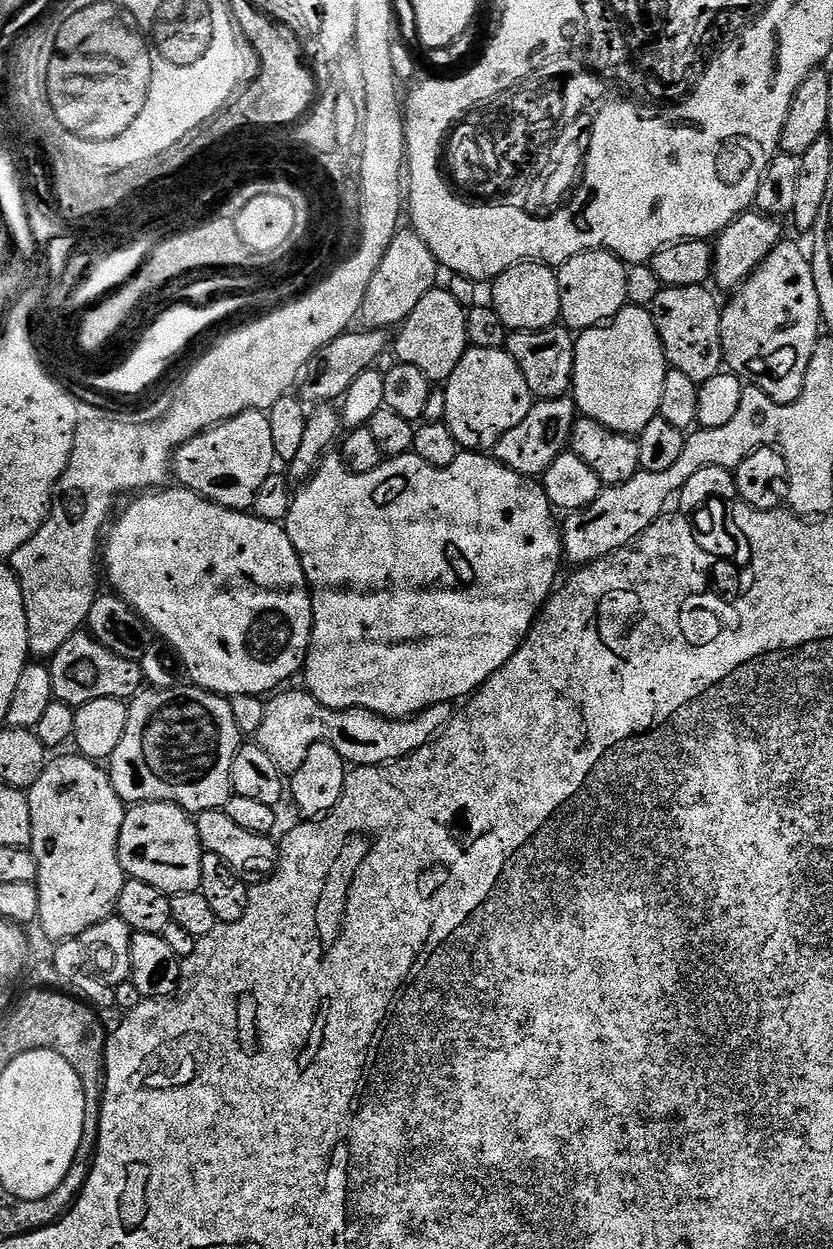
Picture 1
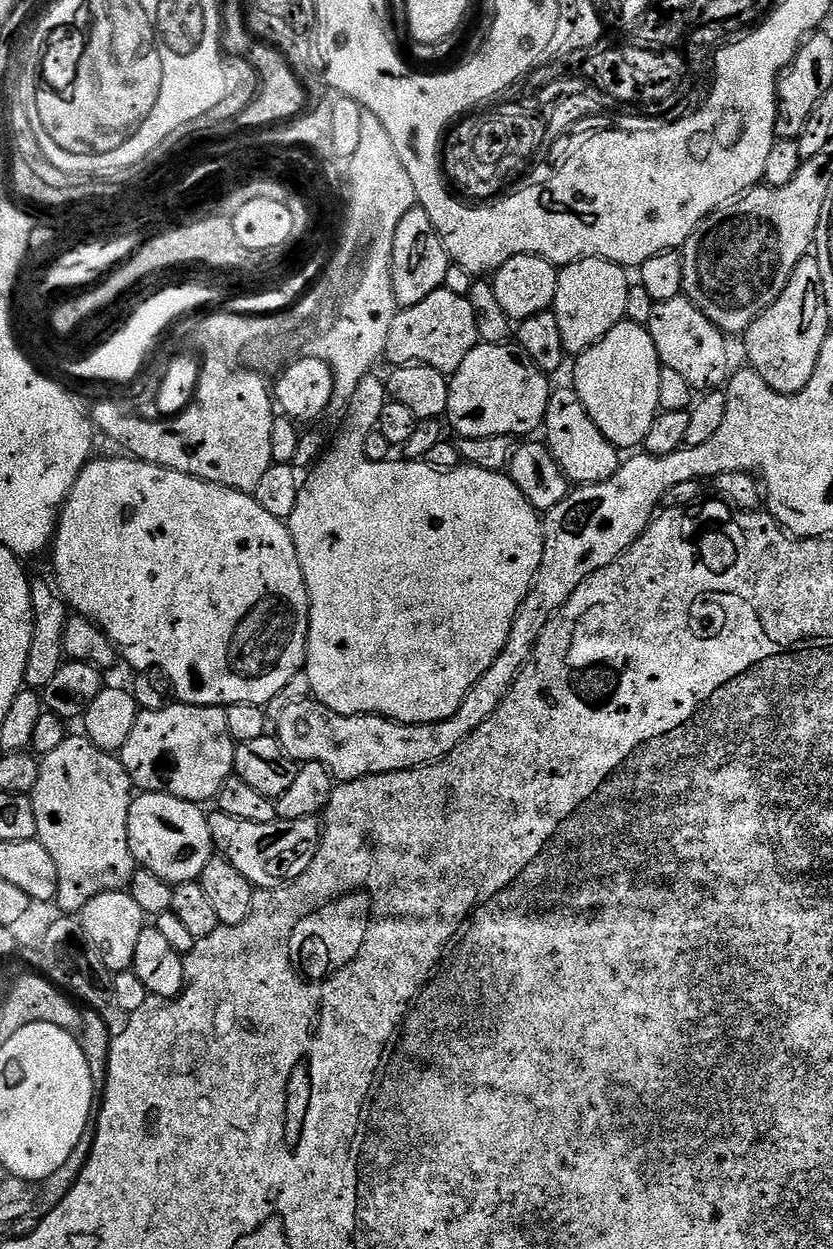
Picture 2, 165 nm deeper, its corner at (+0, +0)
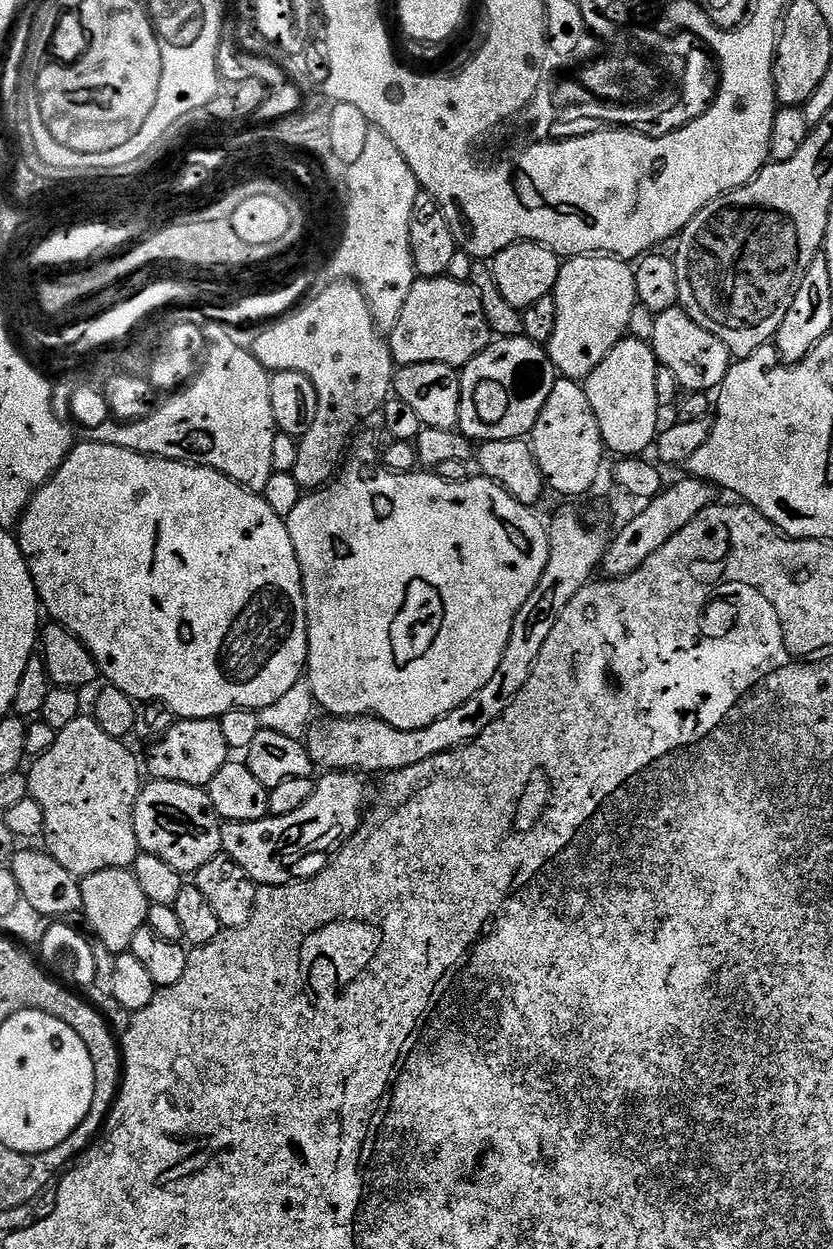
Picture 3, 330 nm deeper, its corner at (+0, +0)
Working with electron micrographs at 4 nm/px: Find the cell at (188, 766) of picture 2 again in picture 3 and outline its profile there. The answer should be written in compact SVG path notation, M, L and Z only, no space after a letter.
M177 719L166 730L164 735L155 741L156 744L148 752L146 772L152 780L166 782L182 782L186 786L207 789L208 784L222 770L222 766L230 759L230 749L226 737L222 735L219 719L182 720Z

